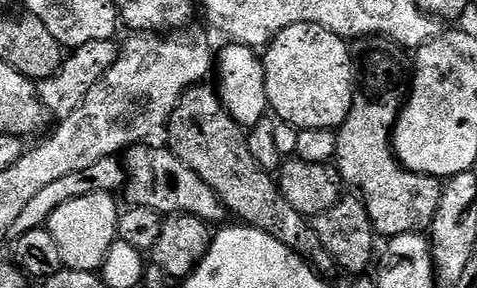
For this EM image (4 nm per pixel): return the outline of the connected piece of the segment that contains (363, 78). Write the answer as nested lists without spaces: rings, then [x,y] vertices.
[[[373,50],[365,59],[360,59],[359,65],[355,70],[355,89],[353,91],[353,103],[351,104],[351,112],[347,116],[347,120],[343,120],[343,124],[337,130],[337,157],[335,165],[341,177],[350,186],[353,185],[356,193],[359,195],[362,202],[367,208],[367,216],[371,220],[374,231],[378,235],[383,236],[382,239],[388,240],[395,236],[403,236],[404,234],[420,234],[428,231],[435,220],[435,212],[439,212],[439,200],[441,199],[441,191],[443,189],[443,182],[440,178],[432,178],[429,174],[416,174],[411,172],[405,165],[397,158],[397,154],[393,151],[393,129],[397,123],[397,117],[401,115],[401,110],[405,106],[405,99],[409,96],[409,87],[411,85],[410,79],[407,77],[407,66],[401,63],[401,58],[397,54],[392,54],[389,50]]]

